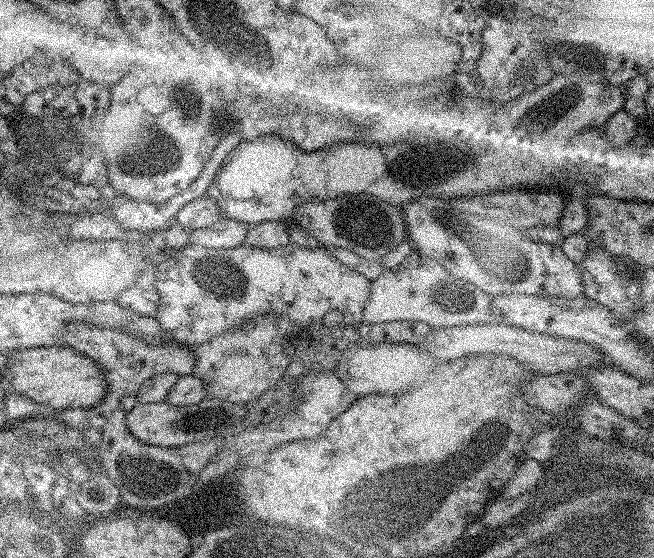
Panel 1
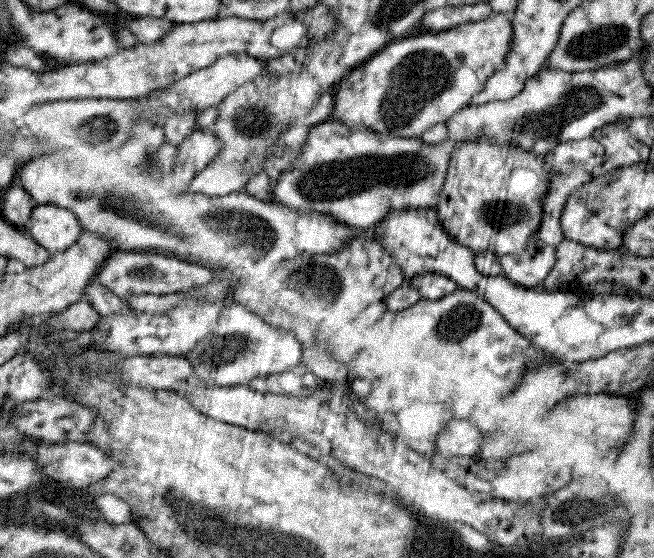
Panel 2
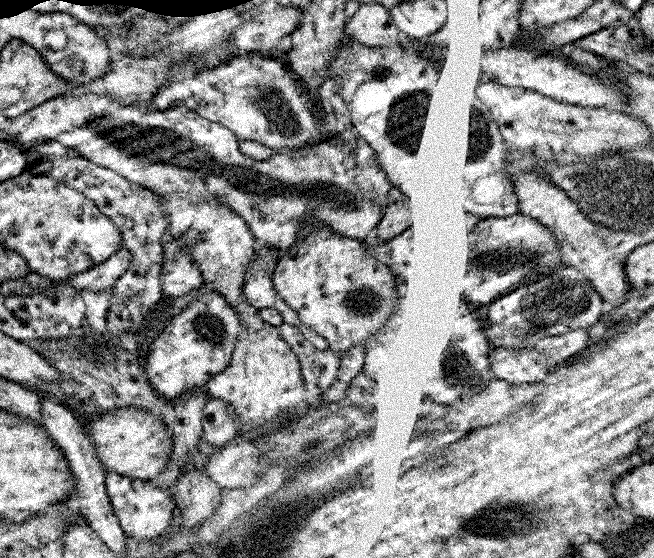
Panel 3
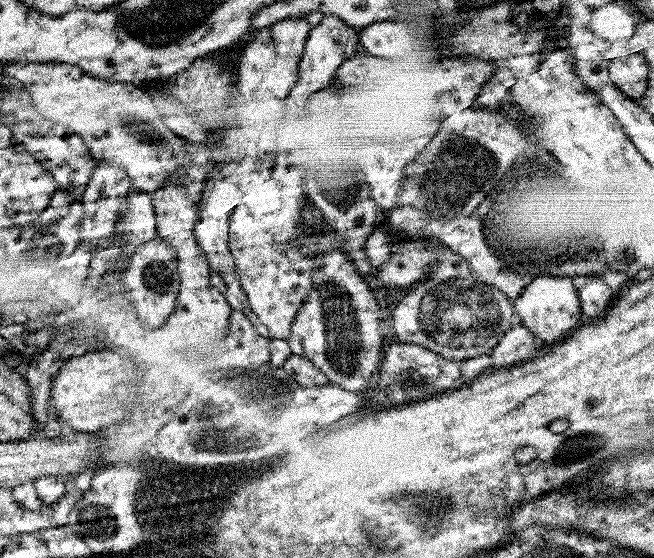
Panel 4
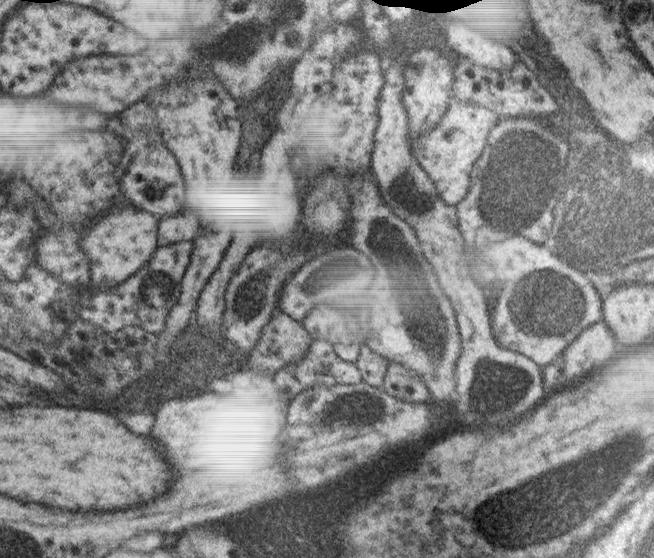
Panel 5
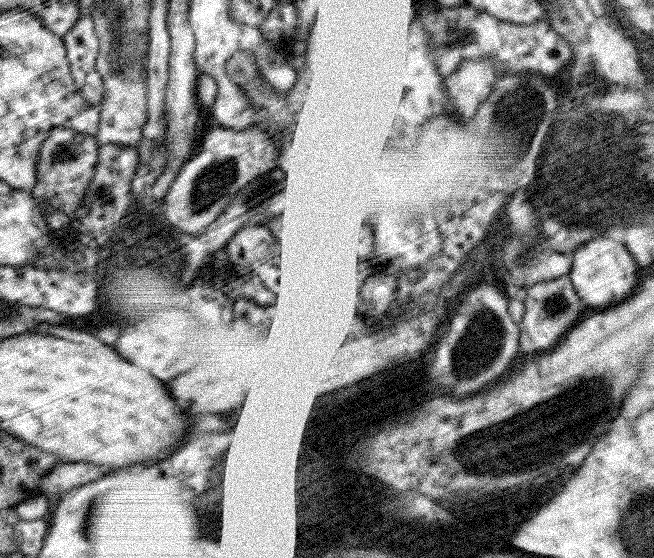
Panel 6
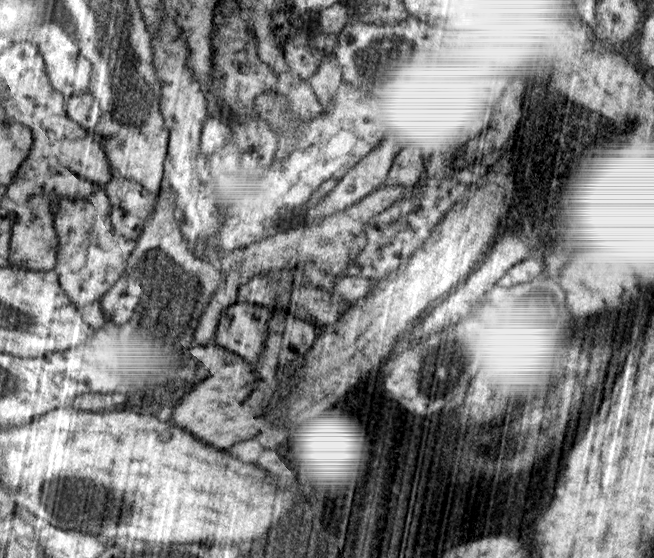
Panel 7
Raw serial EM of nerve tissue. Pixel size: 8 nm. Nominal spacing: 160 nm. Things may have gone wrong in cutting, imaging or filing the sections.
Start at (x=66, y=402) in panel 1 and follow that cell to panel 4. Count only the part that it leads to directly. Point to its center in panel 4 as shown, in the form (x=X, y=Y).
(x=93, y=393)

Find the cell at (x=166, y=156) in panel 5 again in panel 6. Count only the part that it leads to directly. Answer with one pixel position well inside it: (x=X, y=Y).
(x=82, y=42)

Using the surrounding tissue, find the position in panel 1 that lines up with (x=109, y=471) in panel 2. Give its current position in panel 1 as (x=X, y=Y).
(x=549, y=407)

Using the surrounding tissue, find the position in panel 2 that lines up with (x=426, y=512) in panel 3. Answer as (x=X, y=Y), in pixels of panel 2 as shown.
(x=275, y=483)

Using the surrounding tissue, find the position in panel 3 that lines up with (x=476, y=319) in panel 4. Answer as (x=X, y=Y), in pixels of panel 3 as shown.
(x=566, y=301)

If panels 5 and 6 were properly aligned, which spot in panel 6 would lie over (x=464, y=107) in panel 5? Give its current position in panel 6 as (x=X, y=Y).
(x=473, y=44)

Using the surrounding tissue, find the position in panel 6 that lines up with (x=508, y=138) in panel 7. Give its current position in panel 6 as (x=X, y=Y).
(x=544, y=140)

